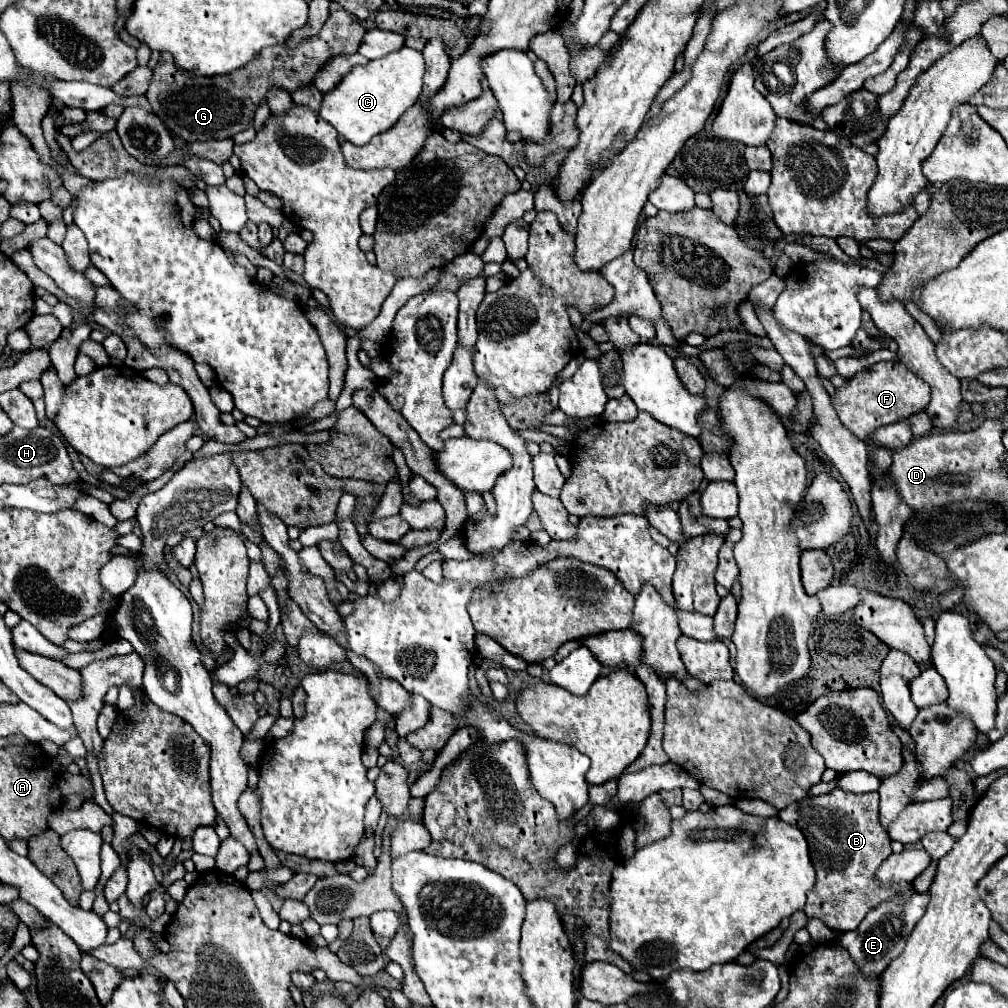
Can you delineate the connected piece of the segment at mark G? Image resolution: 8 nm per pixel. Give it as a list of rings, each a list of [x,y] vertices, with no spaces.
[[[344,8],[334,10],[320,34],[302,40],[298,46],[272,46],[264,48],[260,56],[244,70],[236,70],[224,76],[202,78],[174,64],[170,52],[162,52],[154,68],[152,84],[146,98],[156,116],[182,140],[224,140],[246,130],[252,124],[256,108],[266,100],[272,88],[294,92],[314,82],[318,70],[338,54],[354,54],[366,34],[366,28]]]

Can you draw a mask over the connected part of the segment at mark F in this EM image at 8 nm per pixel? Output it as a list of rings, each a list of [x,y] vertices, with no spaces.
[[[894,360],[862,368],[852,378],[848,378],[846,386],[836,388],[836,394],[832,398],[832,406],[838,412],[838,418],[844,424],[844,428],[848,428],[854,436],[858,436],[864,442],[870,442],[874,430],[908,418],[920,410],[926,410],[928,402],[930,386],[914,372],[910,372],[906,364]]]

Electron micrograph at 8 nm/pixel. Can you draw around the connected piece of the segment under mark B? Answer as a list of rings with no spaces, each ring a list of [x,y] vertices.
[[[840,788],[818,798],[804,798],[790,804],[778,814],[784,822],[798,826],[810,846],[810,860],[816,870],[816,884],[808,892],[804,912],[808,918],[820,918],[836,932],[858,928],[864,916],[886,900],[910,900],[910,882],[890,882],[884,886],[876,880],[878,866],[892,854],[890,836],[880,824],[878,792],[850,794]]]

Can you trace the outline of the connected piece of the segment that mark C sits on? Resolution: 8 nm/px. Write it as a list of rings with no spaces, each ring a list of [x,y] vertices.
[[[408,46],[384,58],[372,60],[366,66],[356,66],[352,72],[348,72],[348,76],[344,76],[340,88],[324,94],[320,116],[326,114],[324,120],[332,124],[348,142],[364,146],[372,140],[372,136],[390,130],[400,120],[400,116],[418,100],[422,92],[424,72],[424,54]]]

